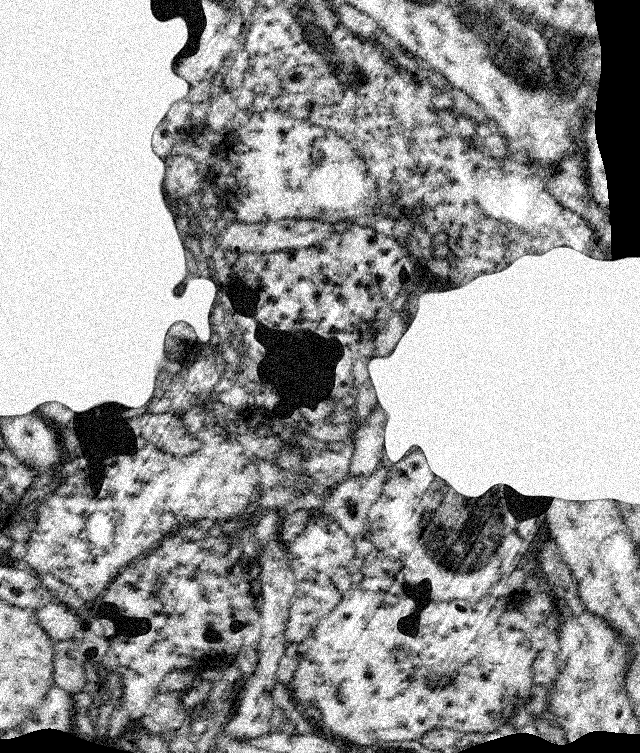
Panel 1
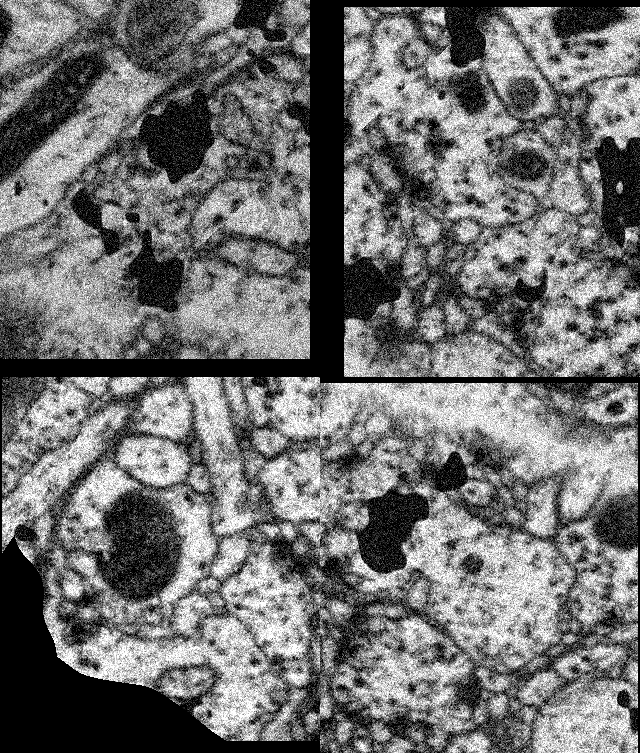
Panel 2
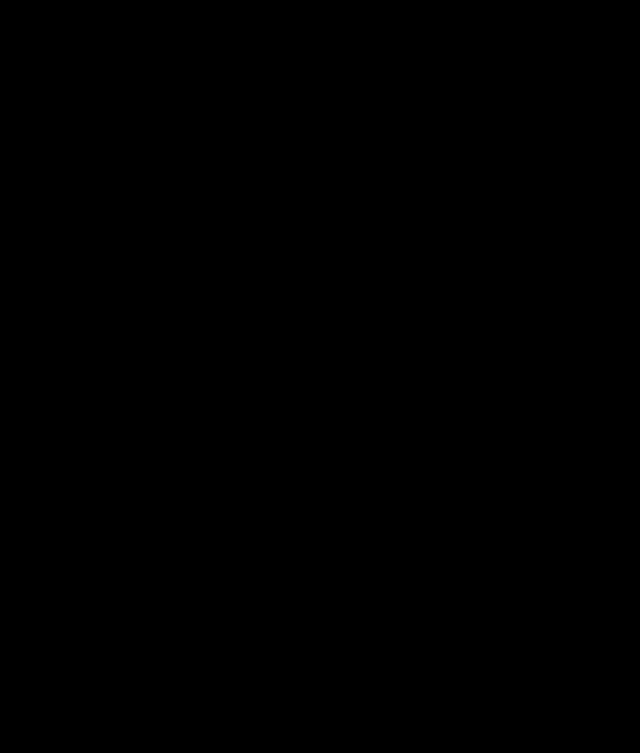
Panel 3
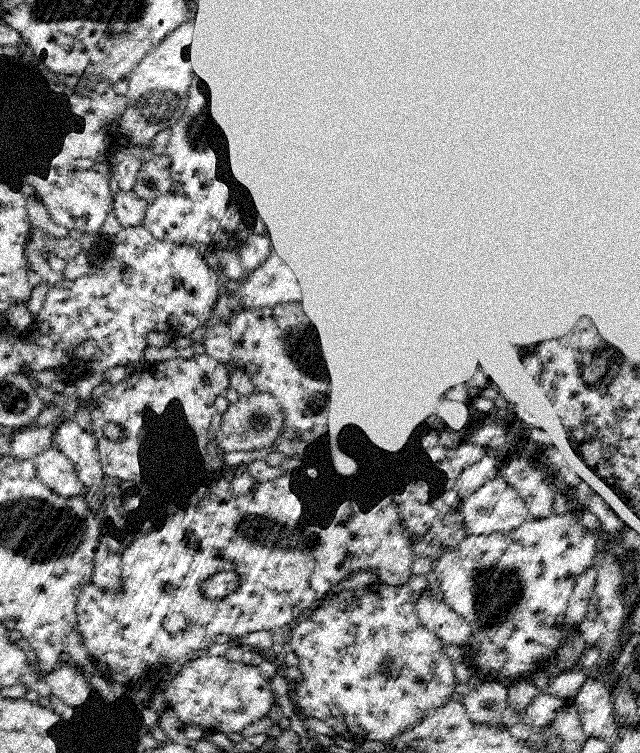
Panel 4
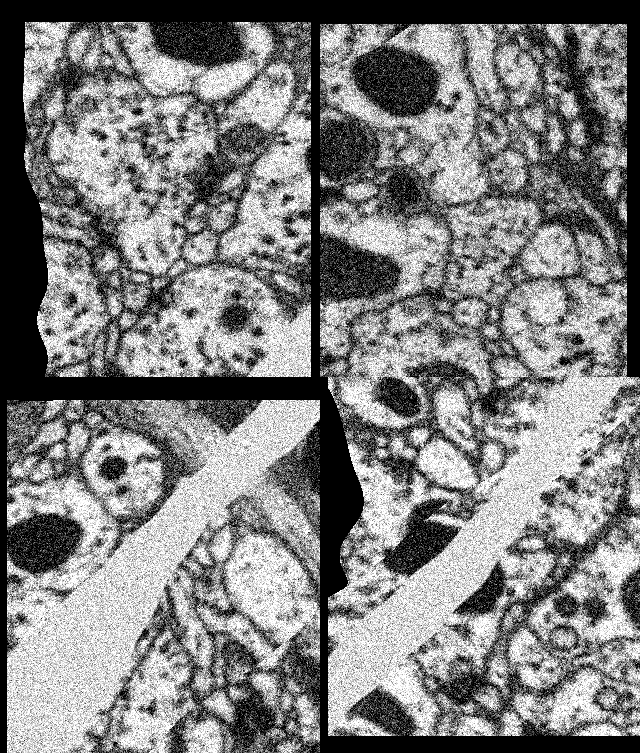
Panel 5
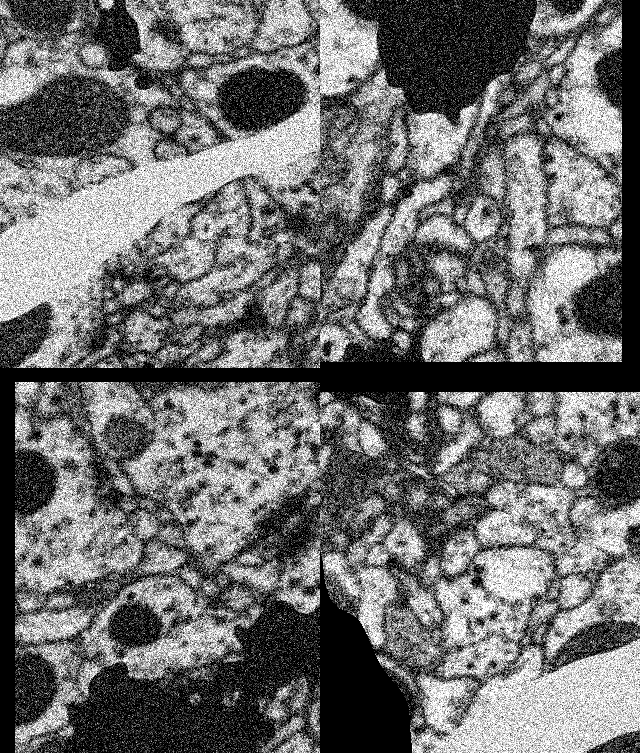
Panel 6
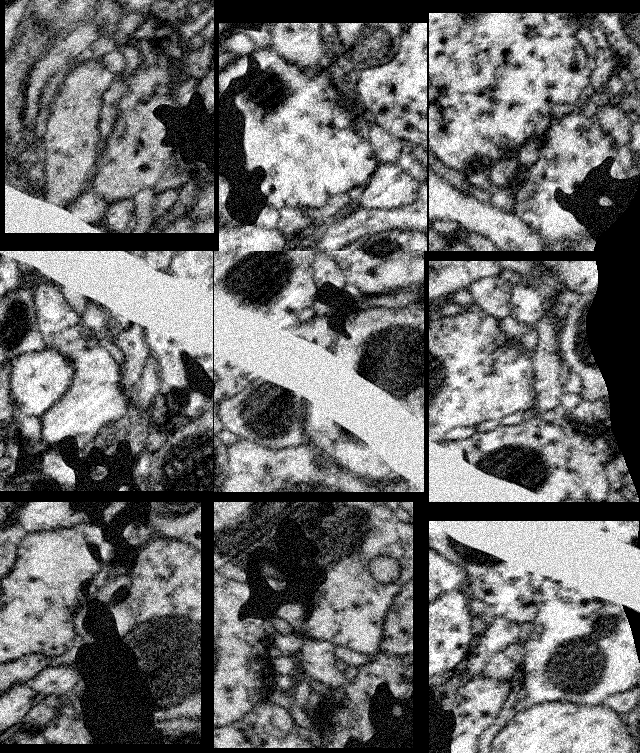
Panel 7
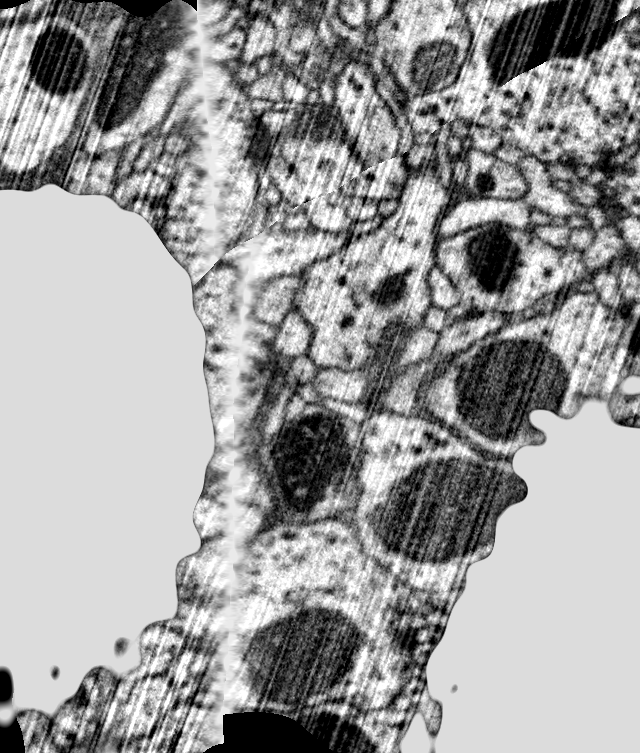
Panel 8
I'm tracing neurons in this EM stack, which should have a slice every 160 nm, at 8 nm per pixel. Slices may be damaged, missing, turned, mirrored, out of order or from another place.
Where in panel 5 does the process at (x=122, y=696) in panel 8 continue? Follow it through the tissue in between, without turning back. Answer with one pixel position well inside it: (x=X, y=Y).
(x=568, y=333)

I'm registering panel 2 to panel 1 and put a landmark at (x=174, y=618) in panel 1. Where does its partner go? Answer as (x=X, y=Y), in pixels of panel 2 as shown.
(x=412, y=687)

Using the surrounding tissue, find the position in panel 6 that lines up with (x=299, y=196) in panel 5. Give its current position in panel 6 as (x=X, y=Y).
(x=75, y=512)

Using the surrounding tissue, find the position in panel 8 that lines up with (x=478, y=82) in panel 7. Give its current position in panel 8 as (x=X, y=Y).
(x=588, y=88)

